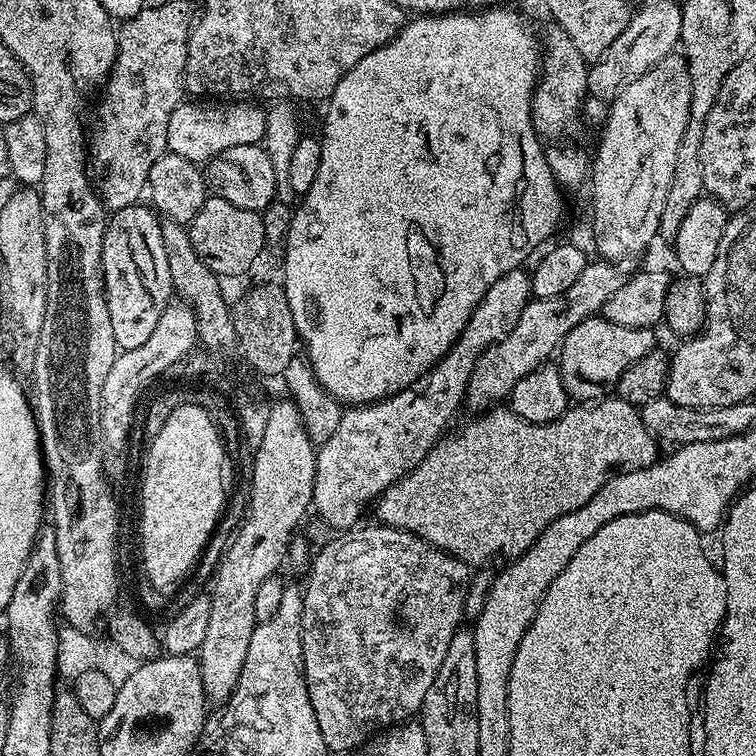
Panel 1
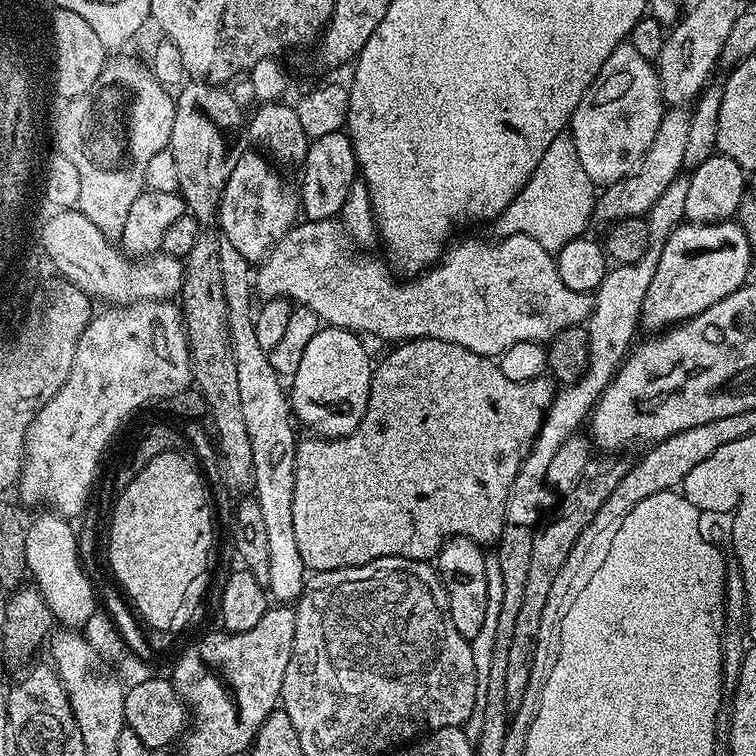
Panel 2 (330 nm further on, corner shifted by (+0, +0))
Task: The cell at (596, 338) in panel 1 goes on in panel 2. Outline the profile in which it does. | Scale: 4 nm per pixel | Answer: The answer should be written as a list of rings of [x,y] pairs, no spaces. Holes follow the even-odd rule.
[[[724,220],[721,224],[681,223],[679,228],[669,232],[666,242],[662,246],[662,258],[658,262],[658,270],[654,270],[654,278],[650,282],[650,290],[646,290],[646,298],[642,302],[640,311],[641,325],[646,329],[667,330],[691,316],[702,314],[714,302],[722,302],[734,290],[741,288],[749,279],[748,271],[752,268],[754,253],[750,250],[750,242],[742,230],[742,226],[735,220]]]

